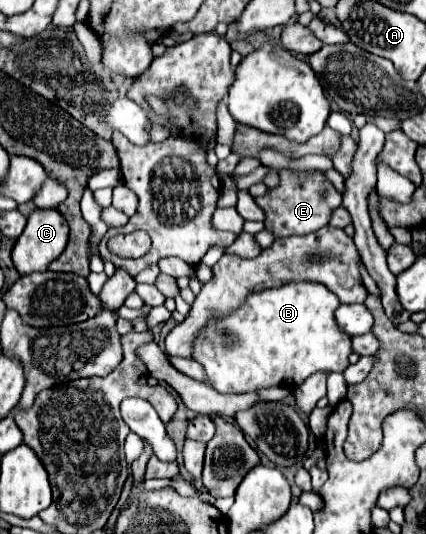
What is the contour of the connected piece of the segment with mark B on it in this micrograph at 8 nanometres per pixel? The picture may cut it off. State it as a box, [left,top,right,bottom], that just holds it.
[194,280,352,392]

